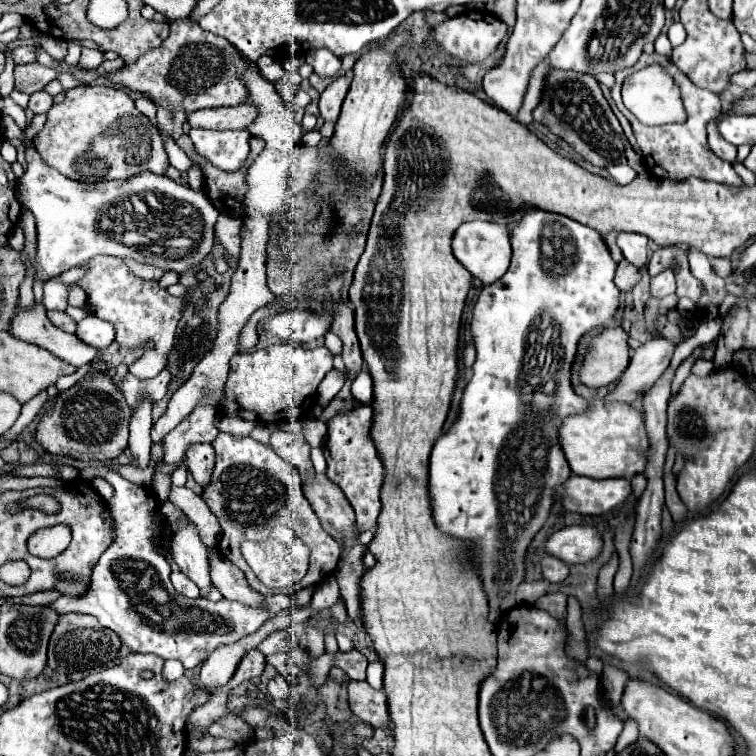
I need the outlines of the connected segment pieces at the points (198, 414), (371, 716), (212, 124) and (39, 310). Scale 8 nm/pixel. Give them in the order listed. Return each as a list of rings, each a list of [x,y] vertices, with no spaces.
[[[198,407],[192,415],[188,415],[178,427],[174,427],[164,437],[164,459],[166,463],[180,463],[184,451],[192,443],[212,443],[220,433],[214,427],[214,407]]]
[[[350,681],[348,683],[348,703],[353,717],[344,722],[345,733],[351,724],[358,719],[364,723],[370,723],[372,727],[382,727],[390,725],[388,719],[388,703],[386,703],[386,693],[372,689],[366,681]]]
[[[236,105],[236,107],[218,107],[218,109],[200,109],[186,113],[190,127],[202,129],[244,129],[256,117],[256,107]]]
[[[34,305],[30,311],[22,311],[20,307],[16,307],[16,317],[12,319],[10,333],[26,343],[48,349],[74,367],[82,367],[96,359],[102,359],[100,349],[92,349],[90,345],[84,345],[84,341],[80,341],[76,335],[56,329],[48,321],[44,305]]]

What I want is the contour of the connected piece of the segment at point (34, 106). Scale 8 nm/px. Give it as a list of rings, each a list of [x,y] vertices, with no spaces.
[[[38,91],[34,95],[30,95],[30,103],[28,103],[28,109],[32,113],[48,113],[48,109],[52,107],[54,99],[52,95],[48,95],[46,91]]]

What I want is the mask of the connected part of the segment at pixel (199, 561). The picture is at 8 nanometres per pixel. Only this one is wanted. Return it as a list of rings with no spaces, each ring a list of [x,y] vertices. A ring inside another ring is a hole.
[[[186,521],[172,535],[172,557],[178,563],[180,571],[198,585],[200,597],[208,597],[212,589],[212,581],[208,575],[210,567],[206,559],[206,545],[200,541],[192,521]]]

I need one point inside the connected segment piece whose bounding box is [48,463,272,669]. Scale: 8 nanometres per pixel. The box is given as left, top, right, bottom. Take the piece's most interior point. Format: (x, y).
(130, 593)

